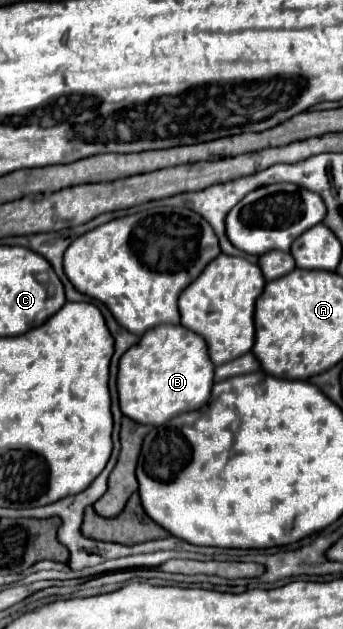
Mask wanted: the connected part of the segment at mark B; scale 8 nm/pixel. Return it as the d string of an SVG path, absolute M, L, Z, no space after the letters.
M162 324L152 330L148 330L138 344L134 344L122 358L120 358L120 370L118 370L118 396L120 396L120 410L124 416L132 418L140 424L160 426L168 422L168 418L174 418L176 414L198 410L208 402L214 386L214 364L208 358L208 346L204 338L200 338L196 332L184 328L184 326L172 326Z

